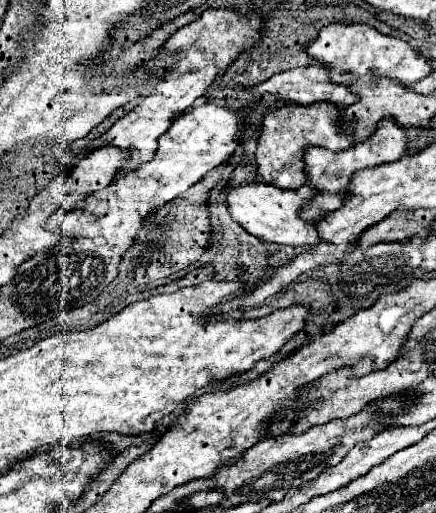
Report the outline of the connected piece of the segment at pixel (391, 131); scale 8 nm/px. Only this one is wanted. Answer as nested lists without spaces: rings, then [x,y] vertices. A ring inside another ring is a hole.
[[[382,119],[376,125],[376,131],[362,143],[356,143],[340,153],[332,153],[324,147],[308,147],[304,149],[304,173],[308,175],[308,185],[312,189],[316,189],[316,199],[312,199],[312,203],[320,203],[318,211],[302,211],[304,219],[314,217],[314,221],[318,221],[320,215],[326,215],[332,209],[338,209],[342,205],[342,189],[348,187],[352,175],[360,169],[366,167],[376,167],[382,163],[394,163],[398,161],[406,151],[406,135],[404,129],[400,129],[400,125],[396,125],[392,119]],[[324,197],[324,201],[322,201]]]

